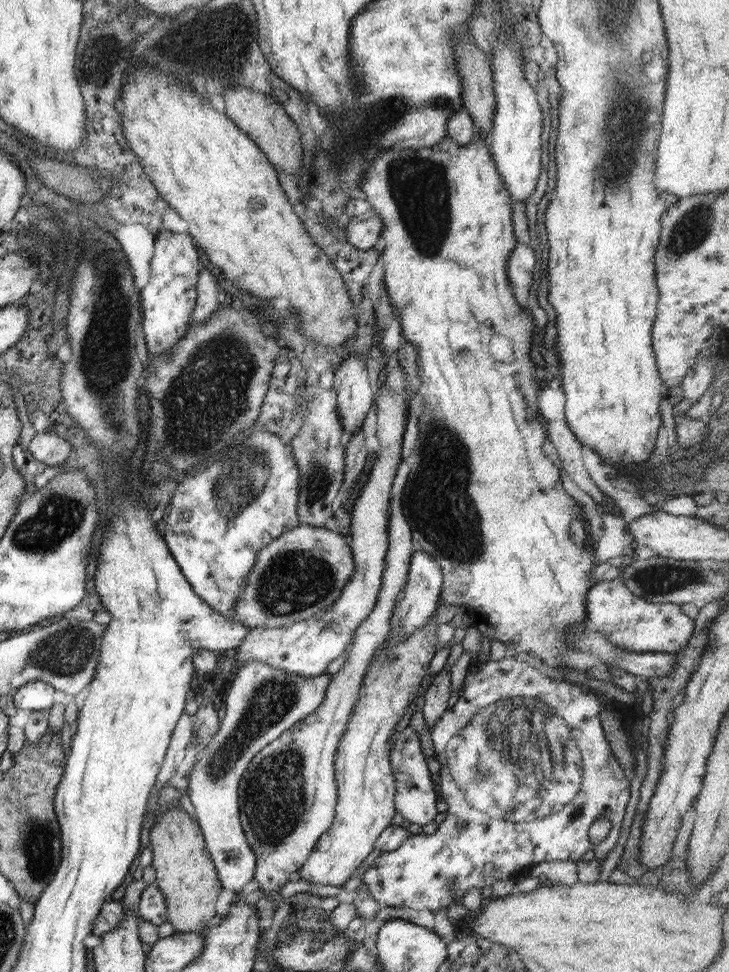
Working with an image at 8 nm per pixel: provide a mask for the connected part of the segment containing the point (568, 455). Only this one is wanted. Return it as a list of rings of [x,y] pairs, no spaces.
[[[540,416],[540,419],[544,421],[543,427],[547,438],[558,452],[562,470],[566,470],[574,484],[601,506],[605,493],[598,488],[598,485],[591,479],[588,469],[584,467],[582,444],[579,438],[564,421],[546,421],[543,416]]]

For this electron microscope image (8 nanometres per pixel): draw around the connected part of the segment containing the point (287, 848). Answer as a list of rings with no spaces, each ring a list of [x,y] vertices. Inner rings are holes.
[[[401,494],[389,500],[387,522],[388,550],[379,590],[372,614],[354,632],[350,654],[344,668],[332,676],[326,698],[306,718],[293,724],[276,740],[258,753],[240,779],[239,803],[244,834],[256,857],[253,879],[270,901],[280,900],[280,888],[306,862],[318,839],[333,823],[337,803],[334,760],[340,737],[359,698],[372,655],[390,633],[390,617],[407,583],[410,557],[414,552],[408,519],[402,510]]]

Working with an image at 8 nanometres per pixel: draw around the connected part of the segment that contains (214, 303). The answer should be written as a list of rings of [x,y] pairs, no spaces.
[[[201,268],[200,278],[196,284],[197,297],[192,311],[192,322],[200,325],[219,309],[218,290],[220,288],[216,280],[216,276],[208,268]]]

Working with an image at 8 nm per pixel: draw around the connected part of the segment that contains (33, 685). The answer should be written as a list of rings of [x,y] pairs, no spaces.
[[[28,682],[26,686],[20,686],[12,696],[17,708],[42,710],[47,713],[54,704],[56,690],[46,682]]]

